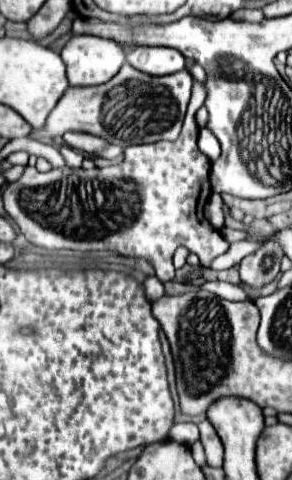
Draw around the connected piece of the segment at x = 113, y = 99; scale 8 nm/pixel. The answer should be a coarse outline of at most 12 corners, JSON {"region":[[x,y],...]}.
{"region":[[124,63],[68,87],[36,135],[84,131],[120,147],[176,141],[186,69]]}

